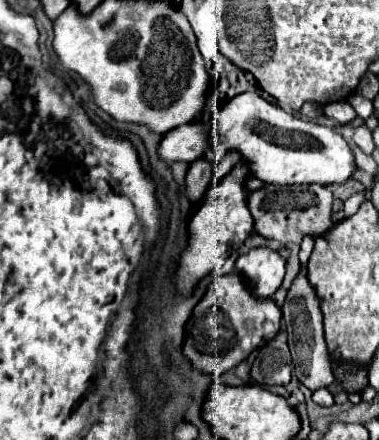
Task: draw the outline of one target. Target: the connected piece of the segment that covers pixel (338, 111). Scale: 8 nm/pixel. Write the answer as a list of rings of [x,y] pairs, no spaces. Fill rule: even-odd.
[[[331,102],[325,106],[325,116],[333,118],[339,124],[349,124],[357,114],[349,102]]]

